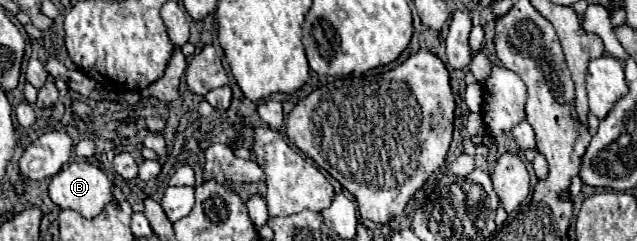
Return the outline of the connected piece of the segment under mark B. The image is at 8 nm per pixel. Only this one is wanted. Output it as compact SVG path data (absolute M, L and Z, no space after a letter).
M74 161L74 163L66 165L60 173L56 173L52 177L52 183L48 187L48 193L50 193L50 199L58 207L62 207L62 209L74 209L82 217L92 219L92 217L98 217L102 213L102 209L114 199L112 187L114 187L112 181L106 177L106 173L102 169L94 167L88 161Z

